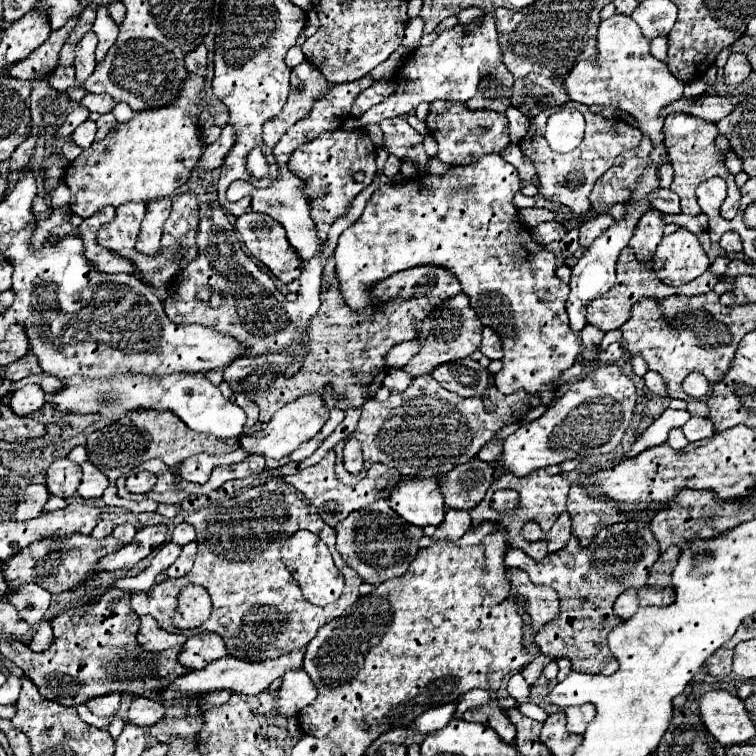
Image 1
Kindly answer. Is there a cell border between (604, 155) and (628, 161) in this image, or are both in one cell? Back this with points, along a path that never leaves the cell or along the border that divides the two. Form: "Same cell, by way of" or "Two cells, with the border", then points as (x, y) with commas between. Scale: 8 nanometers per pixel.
Two cells, with the border (589, 212), (591, 209), (589, 196), (596, 181), (601, 176), (604, 176), (604, 173), (612, 167), (616, 157), (625, 151), (636, 148), (643, 136)

